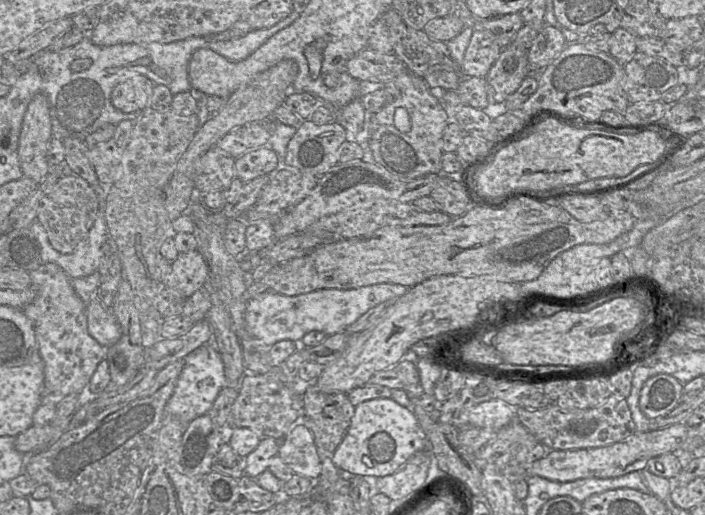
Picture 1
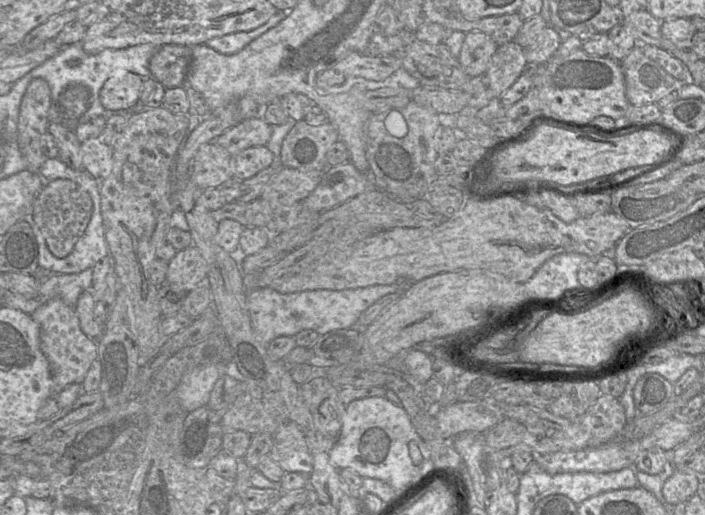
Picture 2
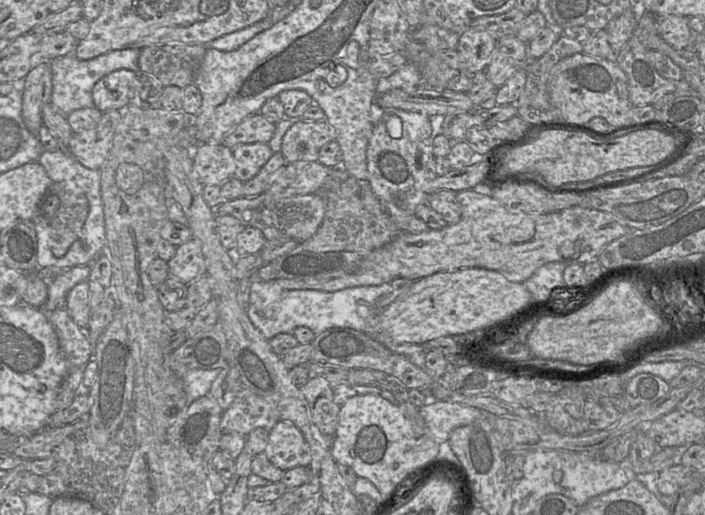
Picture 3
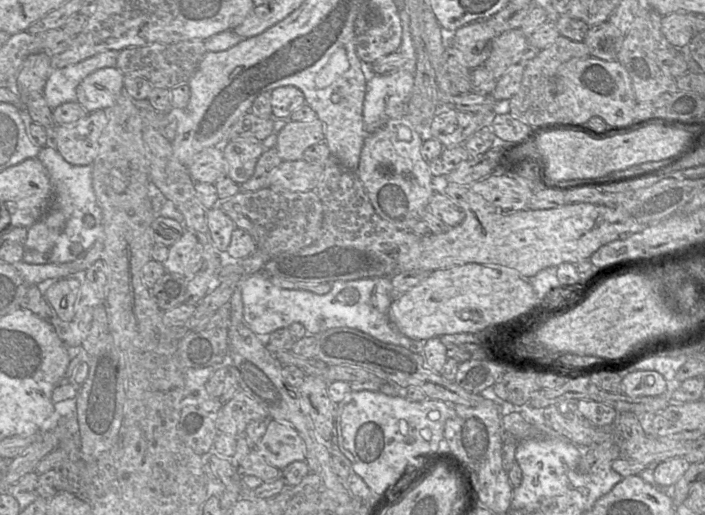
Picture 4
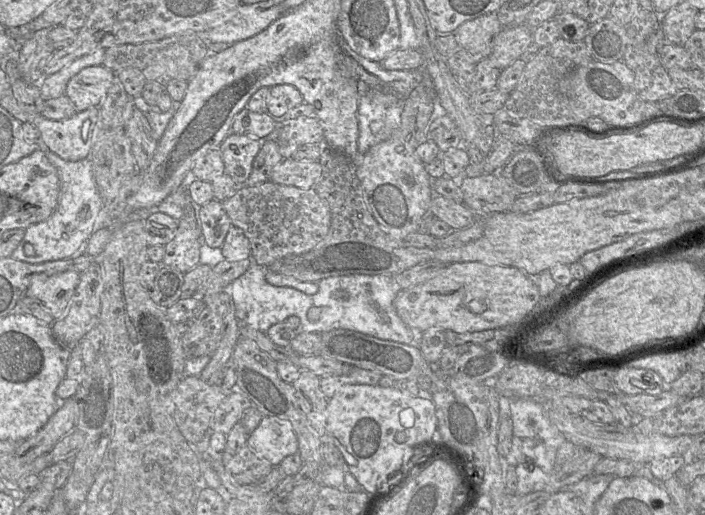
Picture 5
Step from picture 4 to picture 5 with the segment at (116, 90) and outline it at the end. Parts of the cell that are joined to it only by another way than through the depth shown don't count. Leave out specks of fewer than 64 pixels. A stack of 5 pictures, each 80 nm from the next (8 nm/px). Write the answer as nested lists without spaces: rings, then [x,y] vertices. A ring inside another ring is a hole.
[[[102,65],[84,68],[69,80],[65,95],[72,101],[77,112],[98,107],[114,76],[113,71]]]

